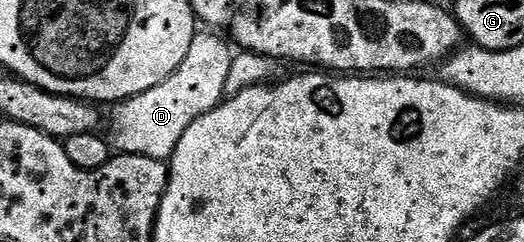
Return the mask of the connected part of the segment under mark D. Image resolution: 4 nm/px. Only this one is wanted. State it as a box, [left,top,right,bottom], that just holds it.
[111,30,278,161]

